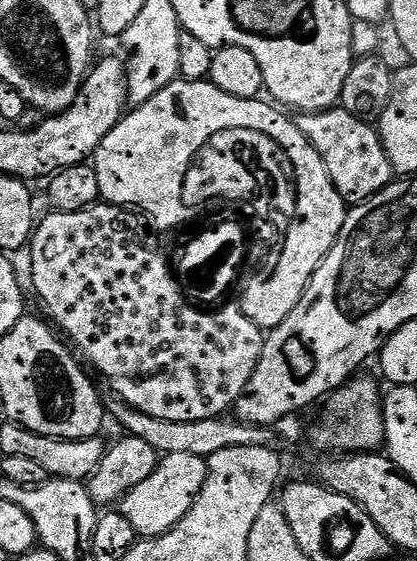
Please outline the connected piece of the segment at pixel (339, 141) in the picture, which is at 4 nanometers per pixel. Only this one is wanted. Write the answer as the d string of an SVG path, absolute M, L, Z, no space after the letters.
M336 105L329 111L304 111L294 116L299 131L317 149L317 153L325 161L325 169L333 181L333 185L348 205L358 205L367 199L372 199L379 192L386 189L393 181L393 168L391 159L387 155L387 149L383 144L378 130L368 120L358 119L353 113L343 110L342 106Z

